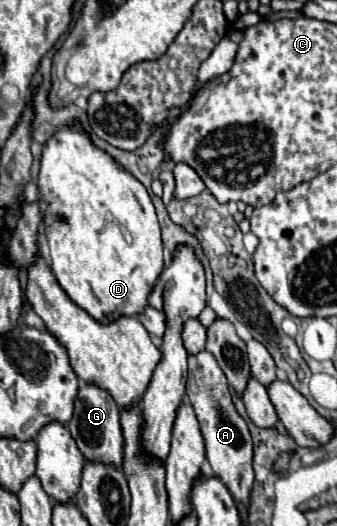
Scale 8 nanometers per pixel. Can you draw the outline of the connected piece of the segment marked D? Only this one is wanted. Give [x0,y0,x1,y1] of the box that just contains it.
[37,125,163,323]

